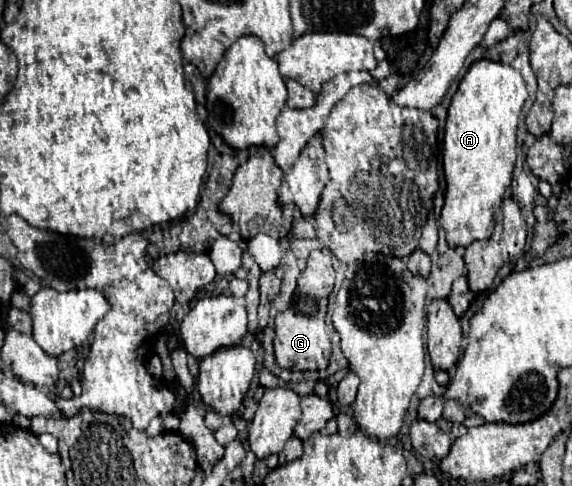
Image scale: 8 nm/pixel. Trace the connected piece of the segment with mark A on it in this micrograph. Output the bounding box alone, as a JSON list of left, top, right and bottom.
[440,60,528,248]

